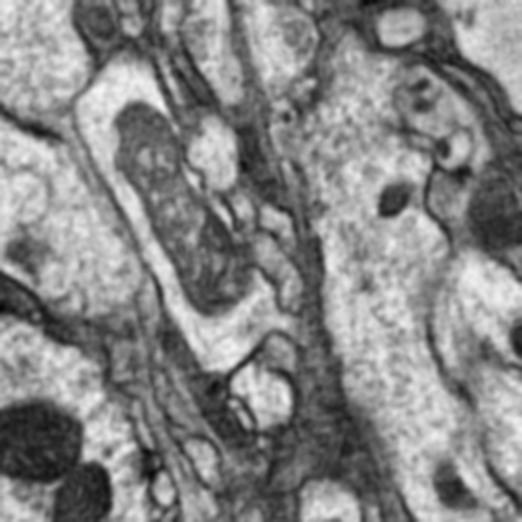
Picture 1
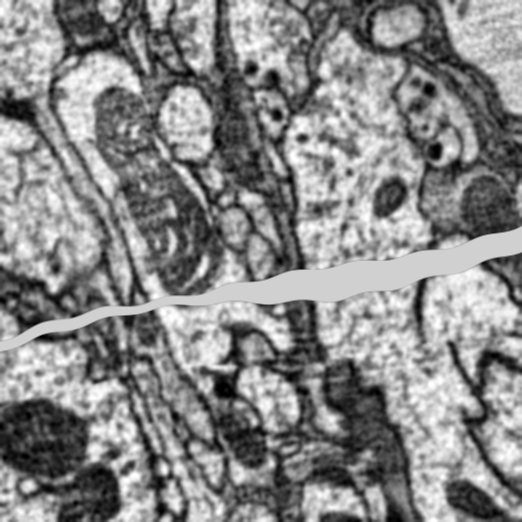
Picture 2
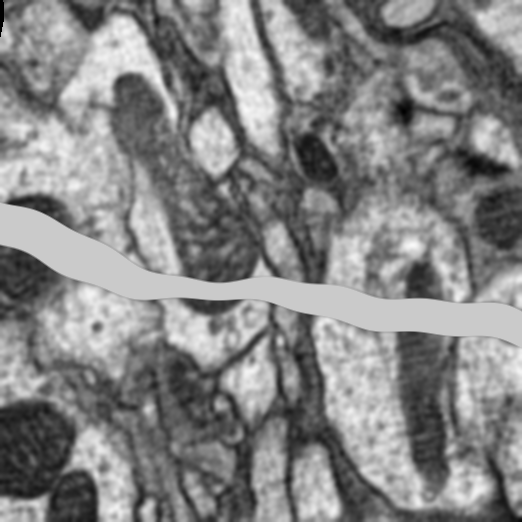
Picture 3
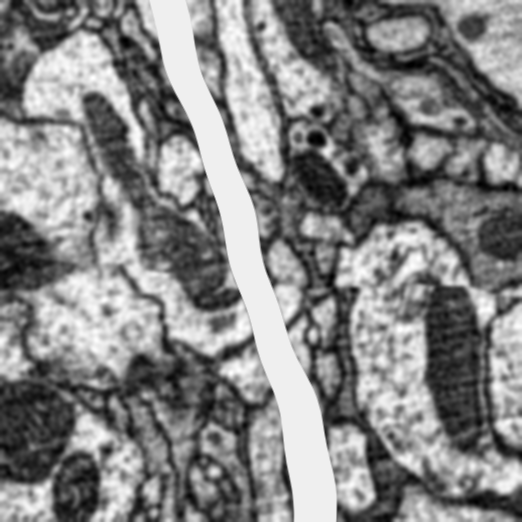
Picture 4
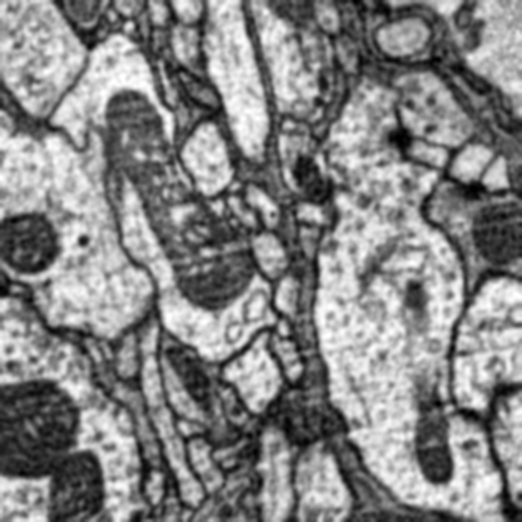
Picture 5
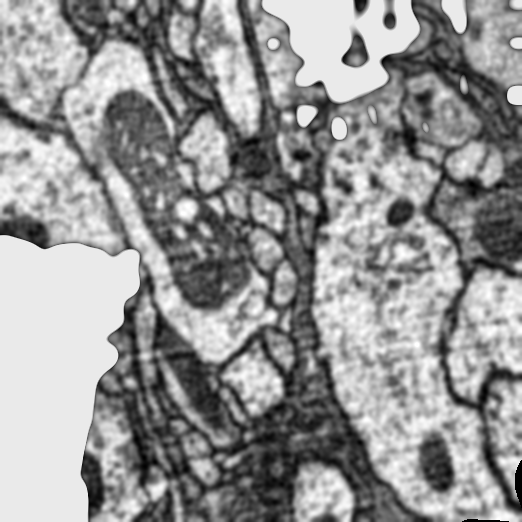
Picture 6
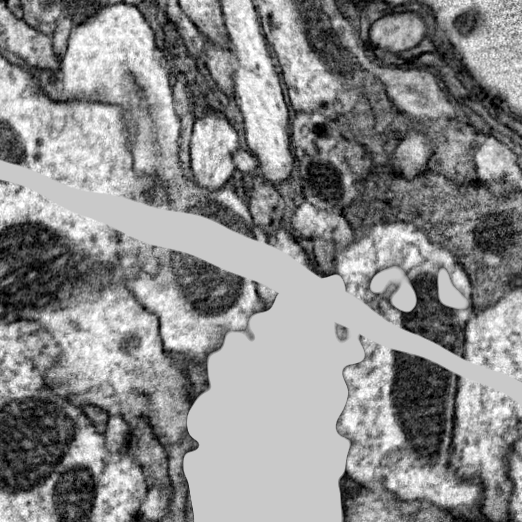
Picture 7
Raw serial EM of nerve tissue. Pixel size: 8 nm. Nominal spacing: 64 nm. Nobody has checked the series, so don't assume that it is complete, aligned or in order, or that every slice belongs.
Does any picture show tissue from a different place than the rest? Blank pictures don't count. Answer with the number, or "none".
none

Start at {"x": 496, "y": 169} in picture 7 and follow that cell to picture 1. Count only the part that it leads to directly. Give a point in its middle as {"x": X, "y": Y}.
{"x": 451, "y": 155}

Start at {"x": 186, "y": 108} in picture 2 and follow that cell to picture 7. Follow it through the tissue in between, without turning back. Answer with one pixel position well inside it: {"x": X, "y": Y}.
{"x": 214, "y": 140}

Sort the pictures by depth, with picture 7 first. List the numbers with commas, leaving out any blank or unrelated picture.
7, 4, 3, 5, 6, 1, 2

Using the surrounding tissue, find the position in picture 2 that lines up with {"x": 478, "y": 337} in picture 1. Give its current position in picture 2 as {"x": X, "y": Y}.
{"x": 503, "y": 357}

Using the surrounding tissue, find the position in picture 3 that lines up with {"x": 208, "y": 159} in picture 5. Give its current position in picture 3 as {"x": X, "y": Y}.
{"x": 214, "y": 137}

